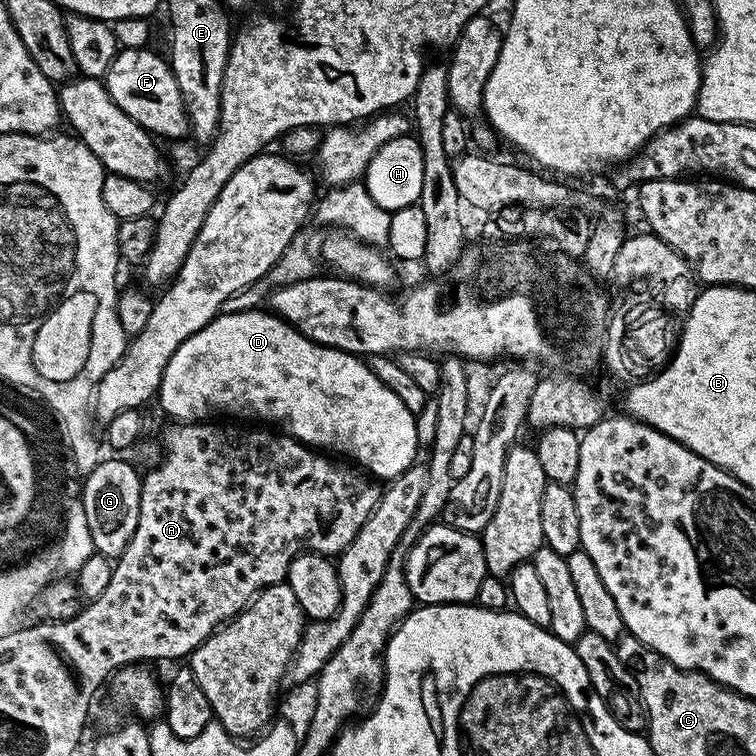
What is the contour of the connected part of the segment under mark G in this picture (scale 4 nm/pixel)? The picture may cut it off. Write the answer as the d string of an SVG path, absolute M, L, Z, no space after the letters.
M112 458L116 460L101 459L98 466L89 476L83 477L84 492L82 499L85 506L86 521L90 528L90 537L93 538L93 546L99 555L109 558L121 556L130 542L134 538L134 530L138 526L138 510L140 509L140 481L141 473L136 473L136 468L132 464L127 464L124 458Z

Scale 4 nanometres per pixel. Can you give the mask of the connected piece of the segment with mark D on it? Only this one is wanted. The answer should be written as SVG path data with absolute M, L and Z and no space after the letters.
M271 310L260 311L221 311L220 315L215 316L205 328L198 330L198 334L186 338L186 342L182 342L182 346L178 346L178 350L174 350L174 358L170 358L170 362L166 366L158 393L161 410L166 415L172 416L168 418L176 422L208 422L215 417L212 416L215 412L221 412L224 416L245 416L248 420L265 420L268 423L265 425L275 426L277 429L283 430L287 435L293 436L301 444L307 444L313 450L323 450L325 453L335 454L337 457L349 456L353 460L353 462L351 461L353 465L361 464L361 466L356 466L363 469L369 477L380 482L391 482L408 468L411 468L417 459L416 451L418 451L416 418L414 413L406 410L406 406L402 406L402 398L398 398L398 394L394 394L394 390L390 390L390 386L382 386L382 382L378 382L378 378L369 370L367 363L357 353L343 352L337 348L314 342L303 336L292 324L287 324L275 312Z

